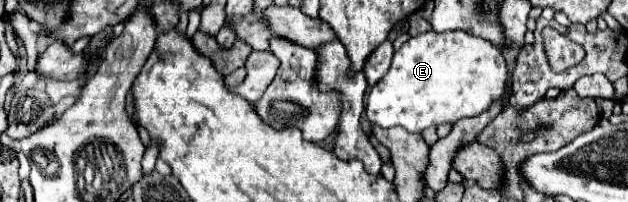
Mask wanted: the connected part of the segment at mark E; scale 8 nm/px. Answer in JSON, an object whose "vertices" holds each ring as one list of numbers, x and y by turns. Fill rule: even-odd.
{"vertices":[[428,31,422,35,412,37,394,53,392,65,388,73,370,89,366,99,366,117,372,125,380,125,384,129,400,125,406,131,420,133,432,125,444,125,444,123,456,123,462,117,474,117,484,111,494,101,502,101,504,105,508,99,500,99,508,89,508,65,500,53,498,47,488,43,486,39,480,39,476,35,468,35,466,31]]}

